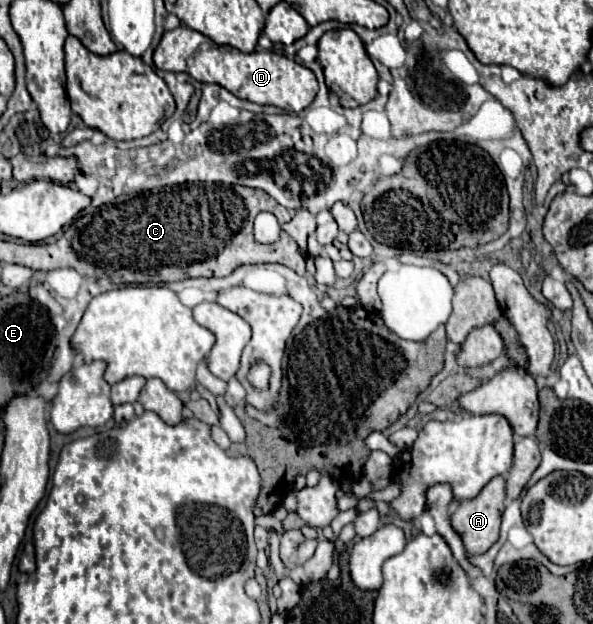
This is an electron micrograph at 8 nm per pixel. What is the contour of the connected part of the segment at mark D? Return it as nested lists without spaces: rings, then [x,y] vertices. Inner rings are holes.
[[[179,26],[163,34],[159,46],[155,48],[153,62],[159,70],[187,72],[197,82],[219,84],[231,94],[235,94],[237,98],[263,104],[263,106],[277,106],[281,110],[295,112],[295,114],[305,110],[315,100],[315,94],[317,94],[315,74],[309,68],[289,60],[287,56],[279,56],[273,52],[269,54],[263,50],[245,54],[231,46],[219,46],[211,38],[187,26]]]

